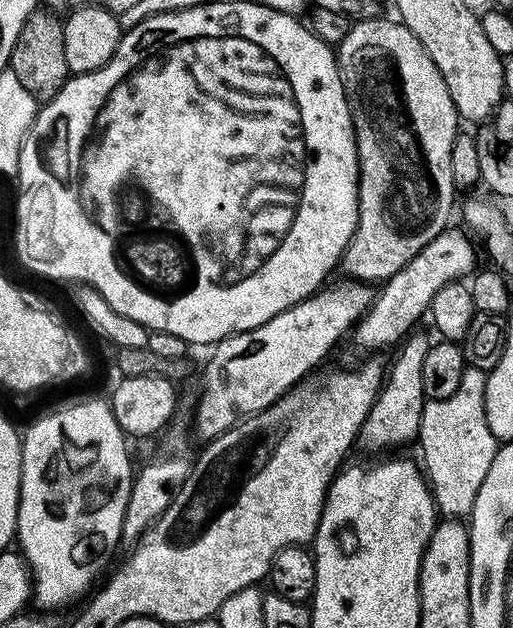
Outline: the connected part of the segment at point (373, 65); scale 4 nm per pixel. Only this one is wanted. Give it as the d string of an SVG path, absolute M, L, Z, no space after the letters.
M378 18L374 20L356 20L350 25L345 38L337 45L337 59L339 62L339 73L341 74L341 86L345 90L347 105L351 111L351 121L355 127L355 145L357 146L357 158L359 159L359 213L357 214L357 230L349 242L349 246L343 251L341 268L350 279L362 280L364 282L385 282L401 266L409 263L414 256L421 254L437 234L444 232L452 223L451 211L455 208L455 195L457 189L453 182L453 142L461 131L461 117L459 111L453 106L453 98L449 94L449 86L445 86L445 78L441 78L441 70L433 66L433 58L417 42L407 27L398 19L385 20Z

